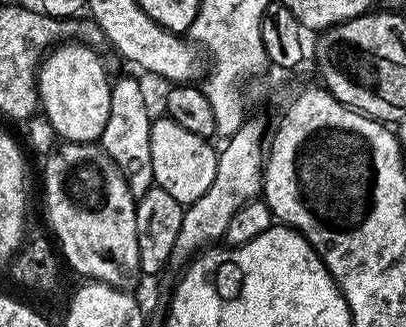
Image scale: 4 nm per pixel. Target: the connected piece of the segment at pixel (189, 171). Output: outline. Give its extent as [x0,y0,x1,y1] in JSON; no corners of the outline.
[149,114,219,206]

